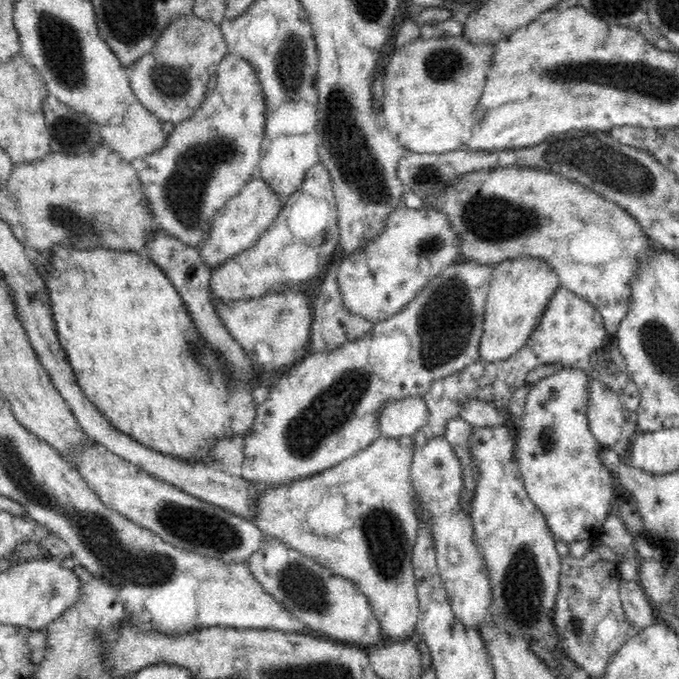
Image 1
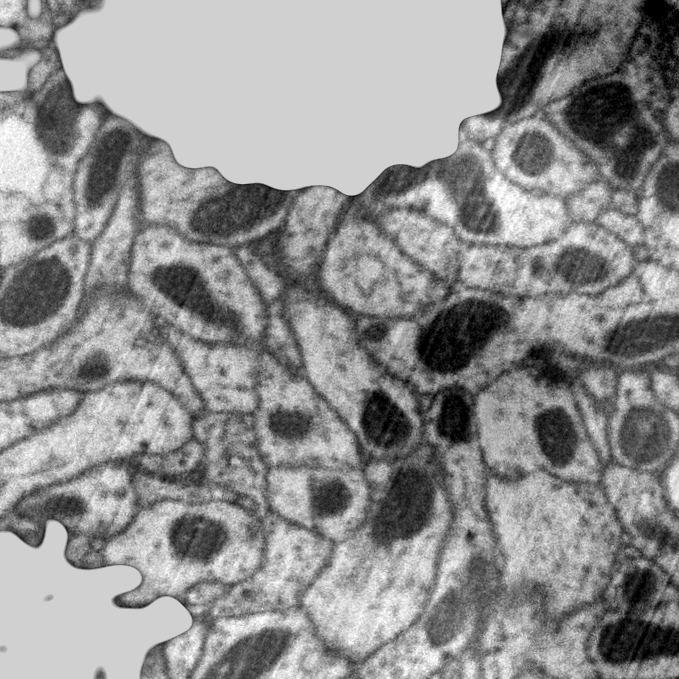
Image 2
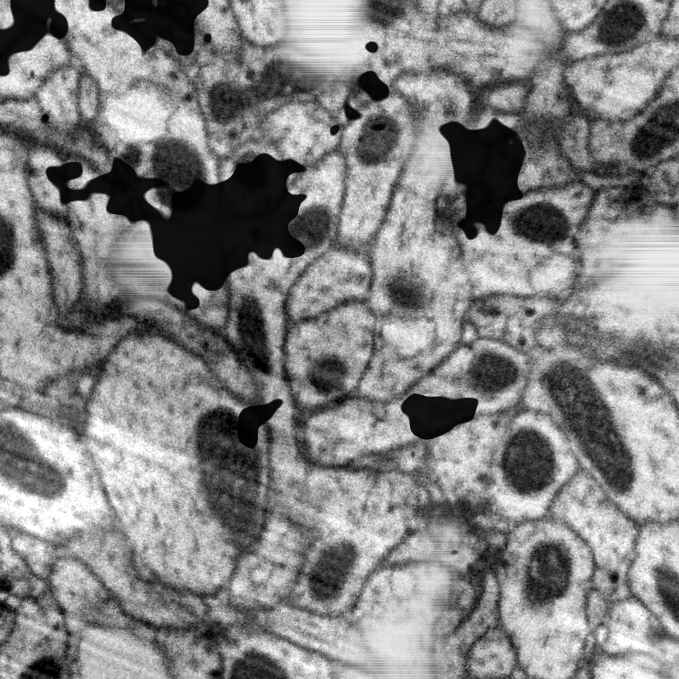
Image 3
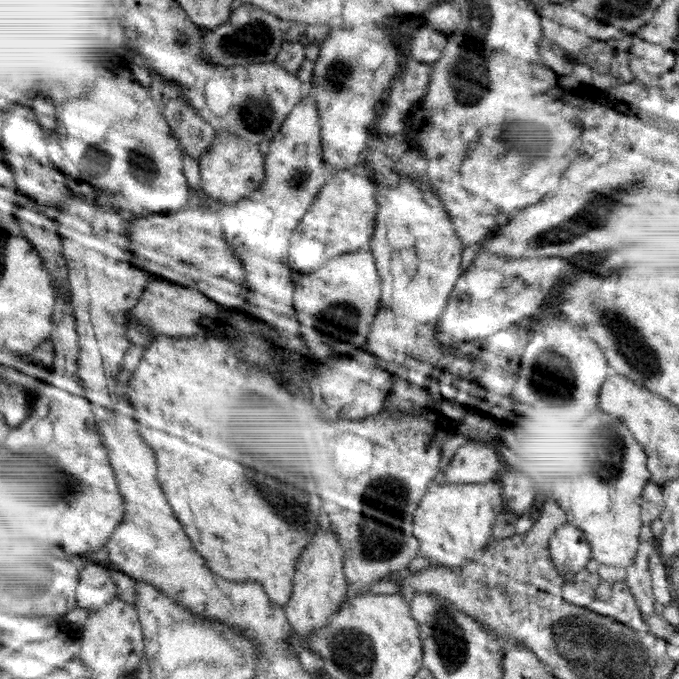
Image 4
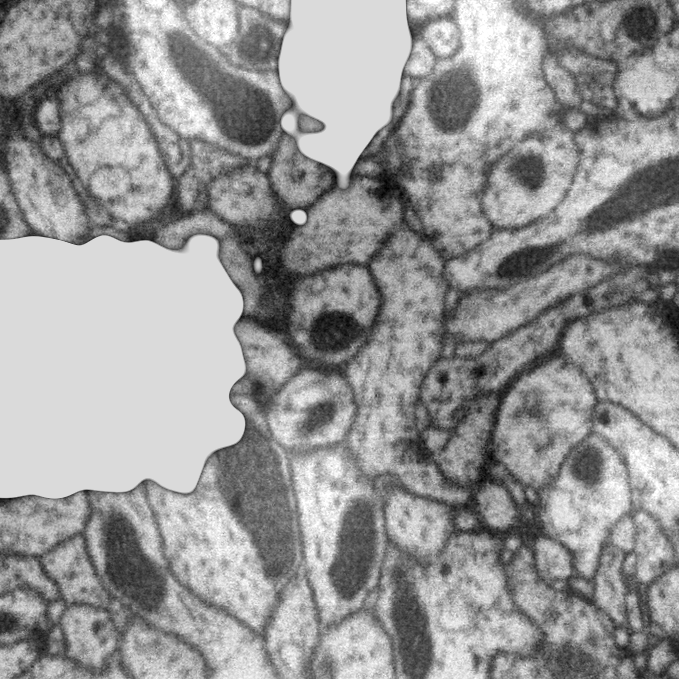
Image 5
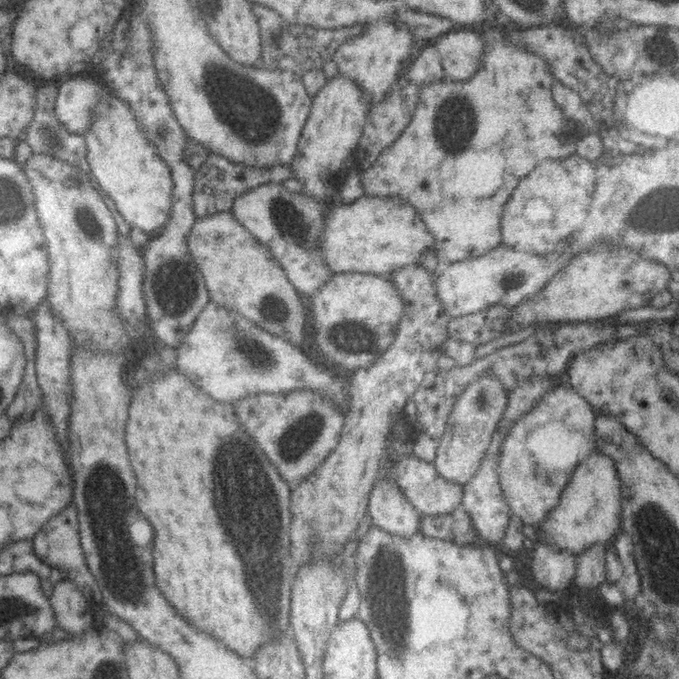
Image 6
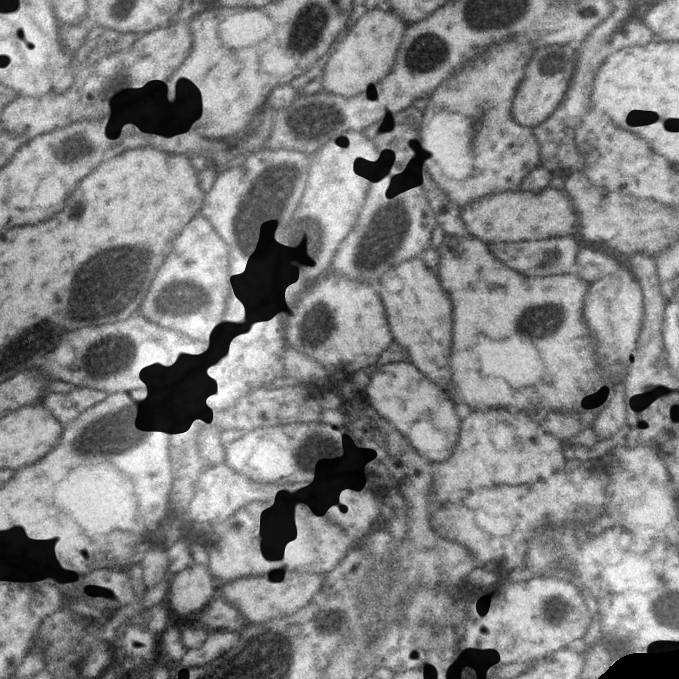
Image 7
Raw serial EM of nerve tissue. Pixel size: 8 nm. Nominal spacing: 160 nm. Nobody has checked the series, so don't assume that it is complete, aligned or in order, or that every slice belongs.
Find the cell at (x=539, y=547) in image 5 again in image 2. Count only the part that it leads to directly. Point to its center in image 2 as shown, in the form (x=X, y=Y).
(x=100, y=504)

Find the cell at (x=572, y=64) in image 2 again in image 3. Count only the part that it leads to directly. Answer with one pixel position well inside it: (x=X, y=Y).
(x=149, y=120)

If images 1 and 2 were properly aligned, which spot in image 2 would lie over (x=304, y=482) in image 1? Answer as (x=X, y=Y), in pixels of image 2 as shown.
(x=144, y=284)

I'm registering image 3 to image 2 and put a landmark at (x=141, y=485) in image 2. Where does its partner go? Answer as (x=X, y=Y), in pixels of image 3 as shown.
(x=467, y=628)

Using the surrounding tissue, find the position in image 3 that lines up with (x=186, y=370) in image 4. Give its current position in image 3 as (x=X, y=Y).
(x=174, y=387)

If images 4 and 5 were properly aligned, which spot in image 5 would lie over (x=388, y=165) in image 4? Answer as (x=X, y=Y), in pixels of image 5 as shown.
(x=376, y=179)

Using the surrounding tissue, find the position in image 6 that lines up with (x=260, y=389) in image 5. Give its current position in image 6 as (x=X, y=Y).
(x=253, y=391)

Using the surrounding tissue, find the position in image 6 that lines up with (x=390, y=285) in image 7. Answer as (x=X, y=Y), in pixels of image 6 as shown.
(x=362, y=258)

